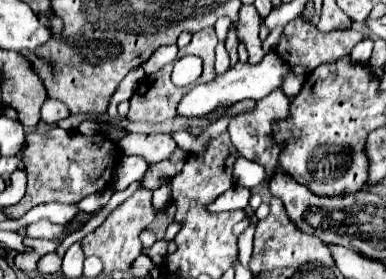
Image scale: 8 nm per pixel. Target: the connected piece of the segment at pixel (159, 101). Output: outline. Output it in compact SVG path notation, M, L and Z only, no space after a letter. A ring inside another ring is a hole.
M172 63L162 67L154 79L144 83L146 89L136 91L130 99L130 113L128 119L130 121L164 121L164 119L172 119L176 117L176 105L180 103L180 97L184 97L184 93L188 93L188 89L192 89L192 85L188 87L176 87L170 81L170 73L172 73Z

